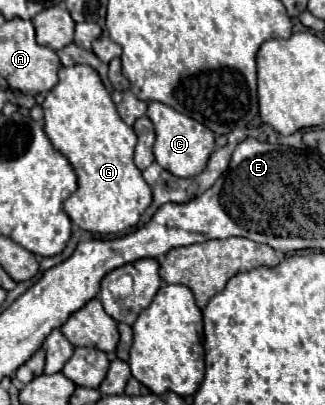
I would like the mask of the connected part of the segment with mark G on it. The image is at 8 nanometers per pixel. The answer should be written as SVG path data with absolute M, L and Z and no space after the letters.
M90 65L60 67L58 77L60 81L46 95L42 109L44 109L44 133L48 135L54 149L70 161L78 177L78 189L64 201L64 211L68 213L72 223L76 223L80 229L86 229L90 233L112 235L112 233L128 231L138 223L140 215L152 201L152 191L132 161L134 147L136 147L136 133L120 119L110 93L106 91L102 79Z

